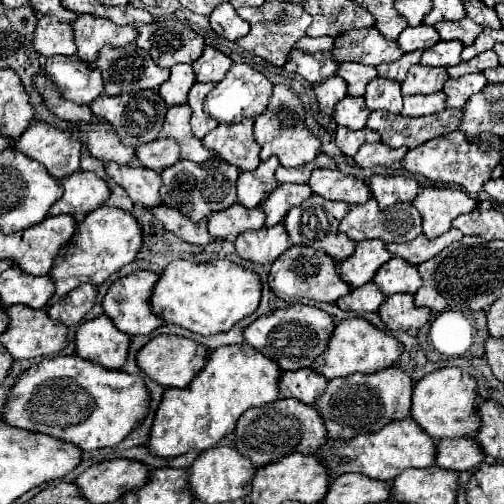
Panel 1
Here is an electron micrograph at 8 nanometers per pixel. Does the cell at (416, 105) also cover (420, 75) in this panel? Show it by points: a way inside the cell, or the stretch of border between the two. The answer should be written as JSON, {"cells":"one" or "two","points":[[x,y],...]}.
{"cells":"two","points":[[403,97],[411,95],[428,95],[433,94],[434,92],[442,91]]}

